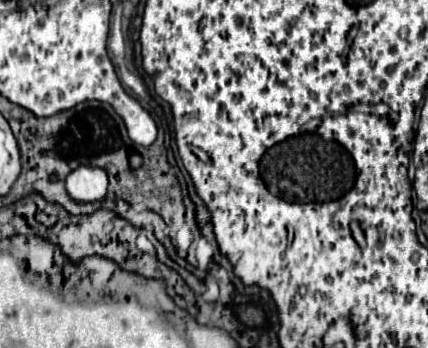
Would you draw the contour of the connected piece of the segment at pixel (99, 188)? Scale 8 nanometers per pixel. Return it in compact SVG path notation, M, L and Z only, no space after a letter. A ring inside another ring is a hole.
M79 165L67 175L65 185L67 185L67 193L71 195L71 199L79 203L91 203L91 201L101 201L105 197L109 179L107 179L105 169Z

